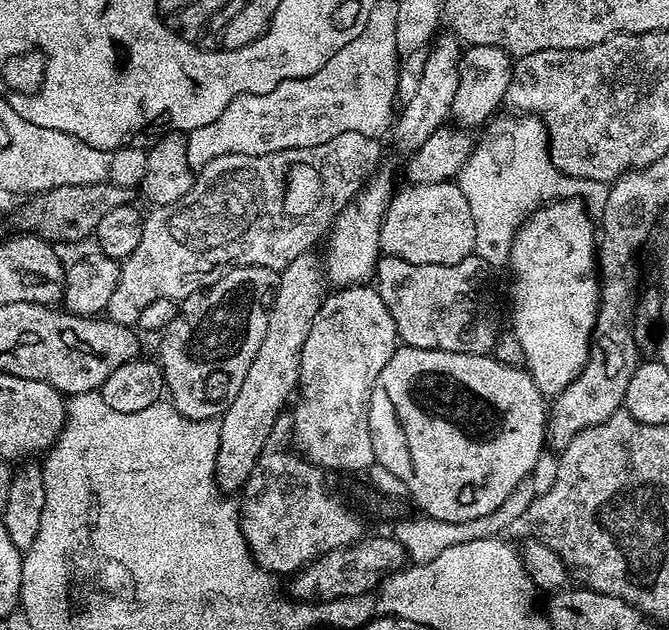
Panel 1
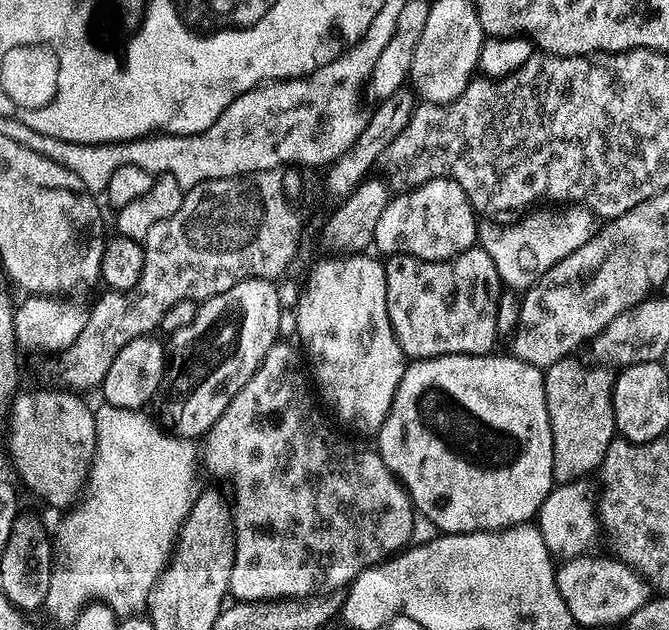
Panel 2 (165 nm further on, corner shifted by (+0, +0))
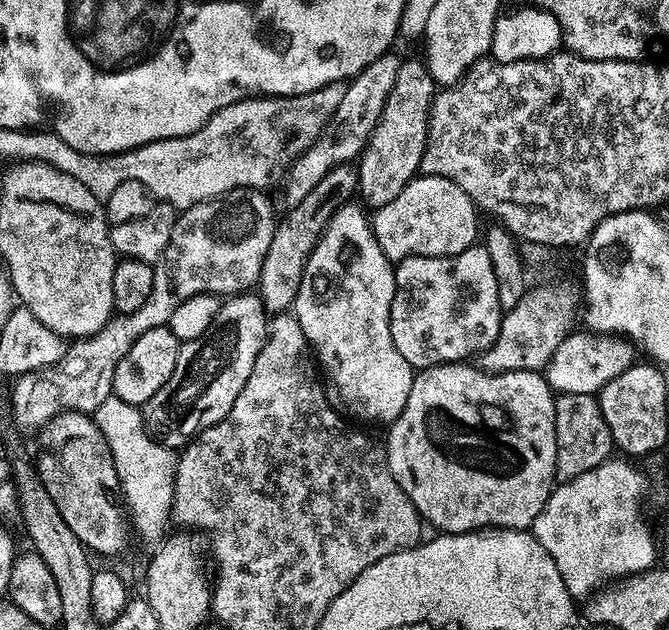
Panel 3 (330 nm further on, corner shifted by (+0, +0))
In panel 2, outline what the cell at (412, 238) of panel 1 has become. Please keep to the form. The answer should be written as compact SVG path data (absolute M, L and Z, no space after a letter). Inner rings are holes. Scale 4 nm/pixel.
M443 178L431 180L389 199L378 230L374 230L374 248L383 254L401 252L423 260L451 260L477 243L477 227L478 213L462 186Z

